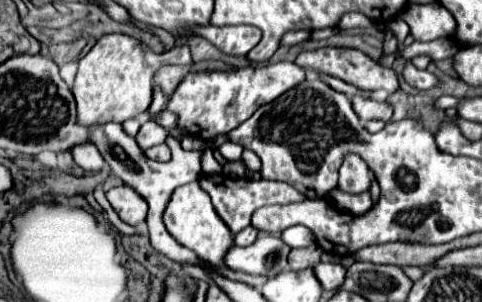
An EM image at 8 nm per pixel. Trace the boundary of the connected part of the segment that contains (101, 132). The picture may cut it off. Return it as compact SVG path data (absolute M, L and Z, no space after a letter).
M98 124L96 128L90 128L90 136L88 136L88 142L94 144L98 148L98 152L104 156L106 164L110 166L112 174L118 176L126 186L134 188L146 202L148 202L148 216L146 216L146 224L148 224L148 232L150 232L150 244L166 254L168 258L176 260L176 262L192 262L192 264L200 264L200 258L180 246L172 236L168 236L168 230L164 228L164 222L162 222L162 214L164 214L164 208L172 196L172 192L182 186L182 184L188 184L188 182L194 182L196 178L200 178L200 156L202 152L186 152L182 150L180 142L176 142L172 136L168 136L166 144L170 146L172 150L172 160L170 162L154 162L150 158L146 158L146 154L140 150L140 146L136 144L136 140L132 136L128 136L120 124Z

